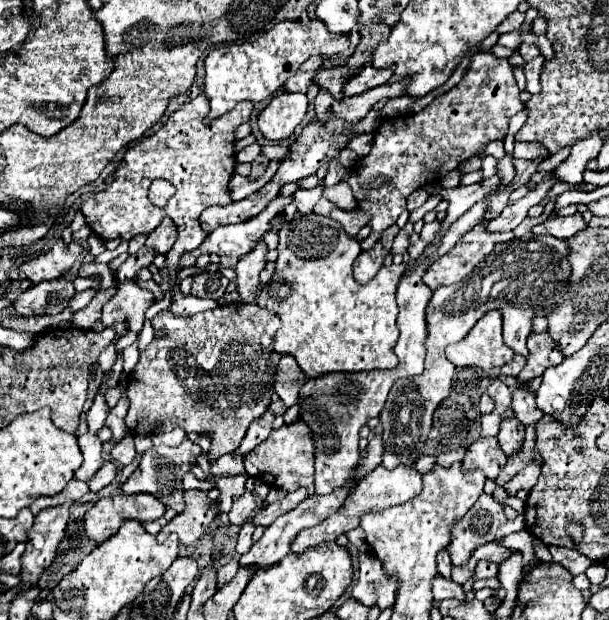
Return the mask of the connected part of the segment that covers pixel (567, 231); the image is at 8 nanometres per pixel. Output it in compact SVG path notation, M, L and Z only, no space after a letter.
M573 214L573 216L565 216L565 218L552 218L547 222L536 225L532 231L535 235L551 235L561 240L571 238L575 232L581 232L583 228L587 228L587 224L583 222L581 214Z

